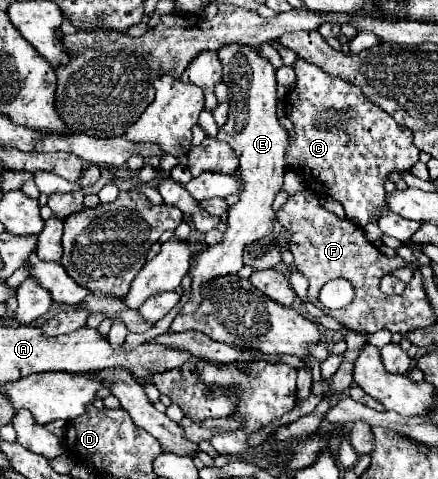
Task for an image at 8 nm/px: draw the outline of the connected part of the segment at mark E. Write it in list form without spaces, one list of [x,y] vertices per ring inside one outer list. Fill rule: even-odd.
[[[226,45],[218,51],[220,63],[224,67],[224,83],[228,87],[228,99],[230,99],[230,113],[226,125],[218,131],[216,139],[228,143],[232,151],[236,153],[240,167],[238,173],[244,181],[244,189],[240,193],[240,199],[236,205],[228,209],[228,221],[226,231],[222,239],[216,245],[208,245],[202,251],[196,253],[190,265],[190,279],[192,279],[192,293],[188,303],[180,309],[182,315],[194,313],[202,297],[204,283],[224,277],[224,275],[236,275],[244,263],[242,253],[248,243],[254,243],[260,237],[266,237],[272,231],[274,225],[274,211],[272,201],[274,195],[282,189],[282,179],[286,173],[286,161],[284,153],[288,147],[288,131],[280,125],[276,115],[278,95],[276,95],[276,69],[262,59],[254,47],[242,47],[242,45]]]

